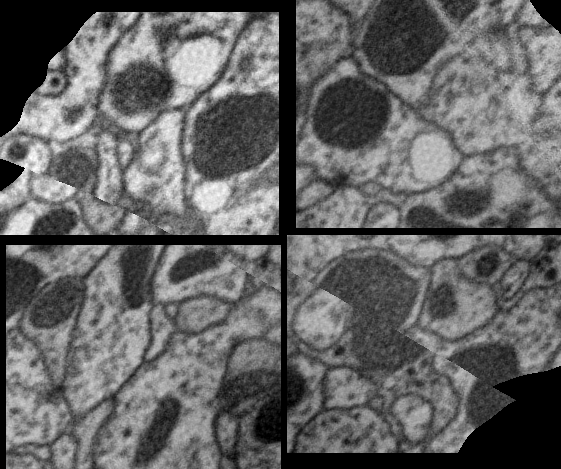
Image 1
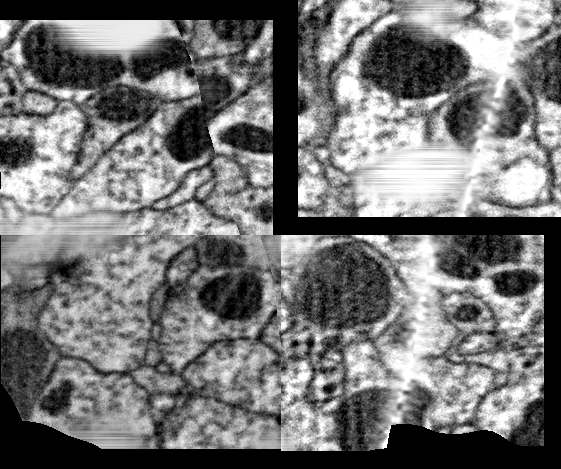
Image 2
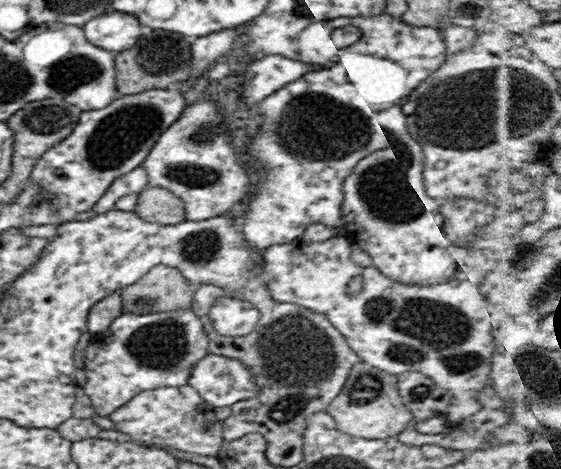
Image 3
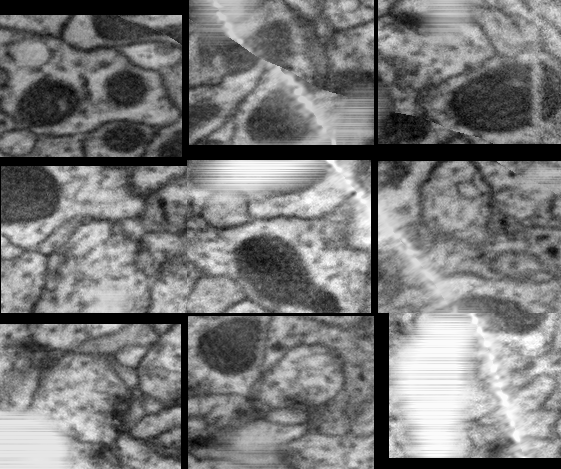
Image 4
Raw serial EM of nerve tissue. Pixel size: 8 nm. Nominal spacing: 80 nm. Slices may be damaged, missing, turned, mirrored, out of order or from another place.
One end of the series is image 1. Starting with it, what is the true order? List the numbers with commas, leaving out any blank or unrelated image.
1, 2, 3, 4

